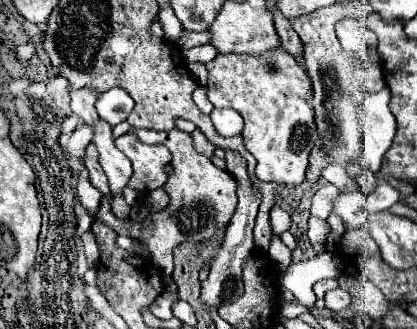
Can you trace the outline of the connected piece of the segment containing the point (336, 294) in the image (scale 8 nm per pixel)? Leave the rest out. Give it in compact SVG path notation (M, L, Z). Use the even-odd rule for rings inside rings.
M332 289L332 291L326 291L326 307L330 311L342 311L350 305L350 295L344 291L344 289Z

